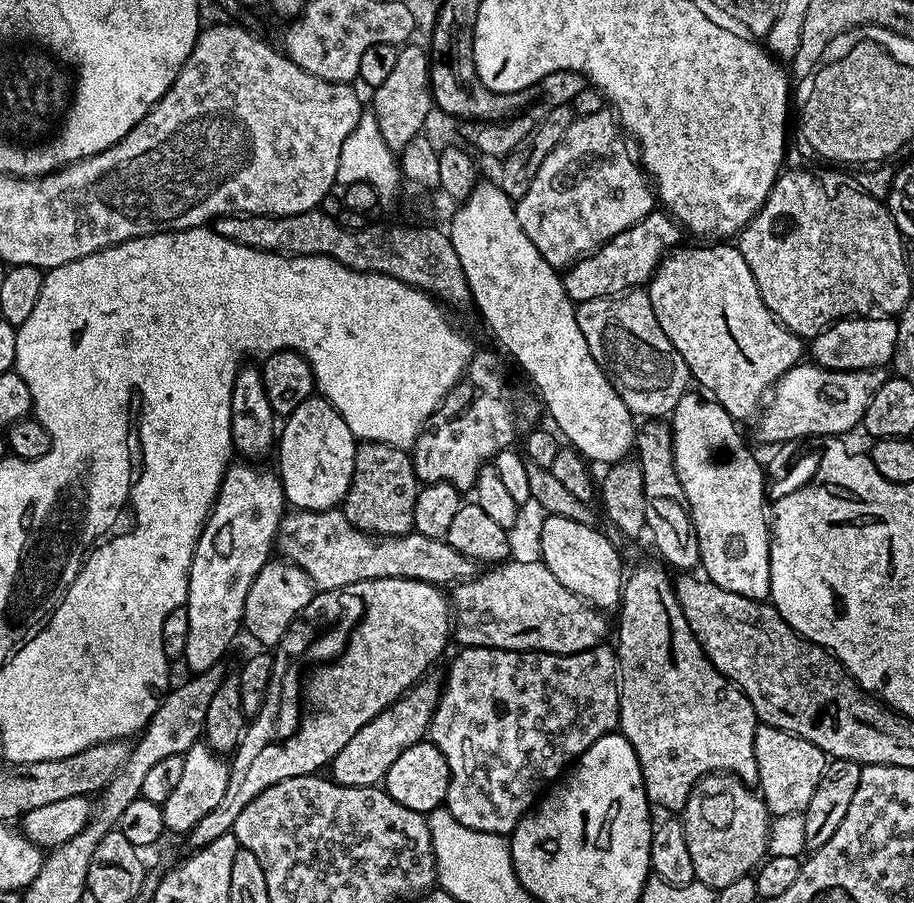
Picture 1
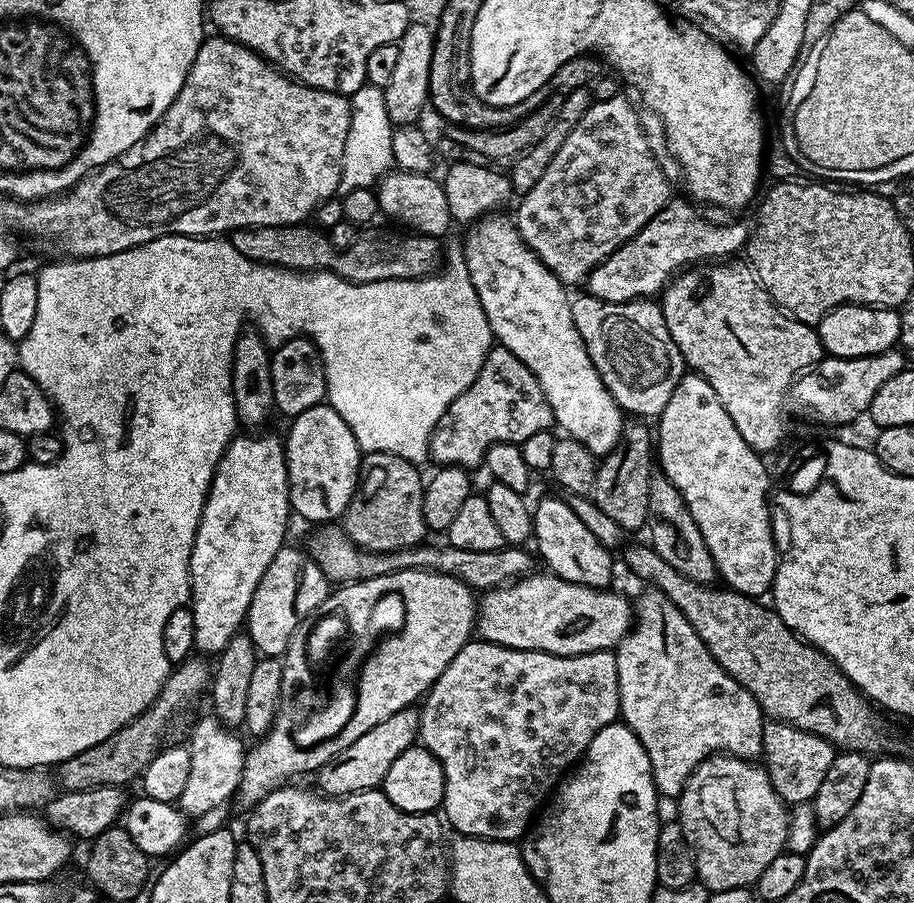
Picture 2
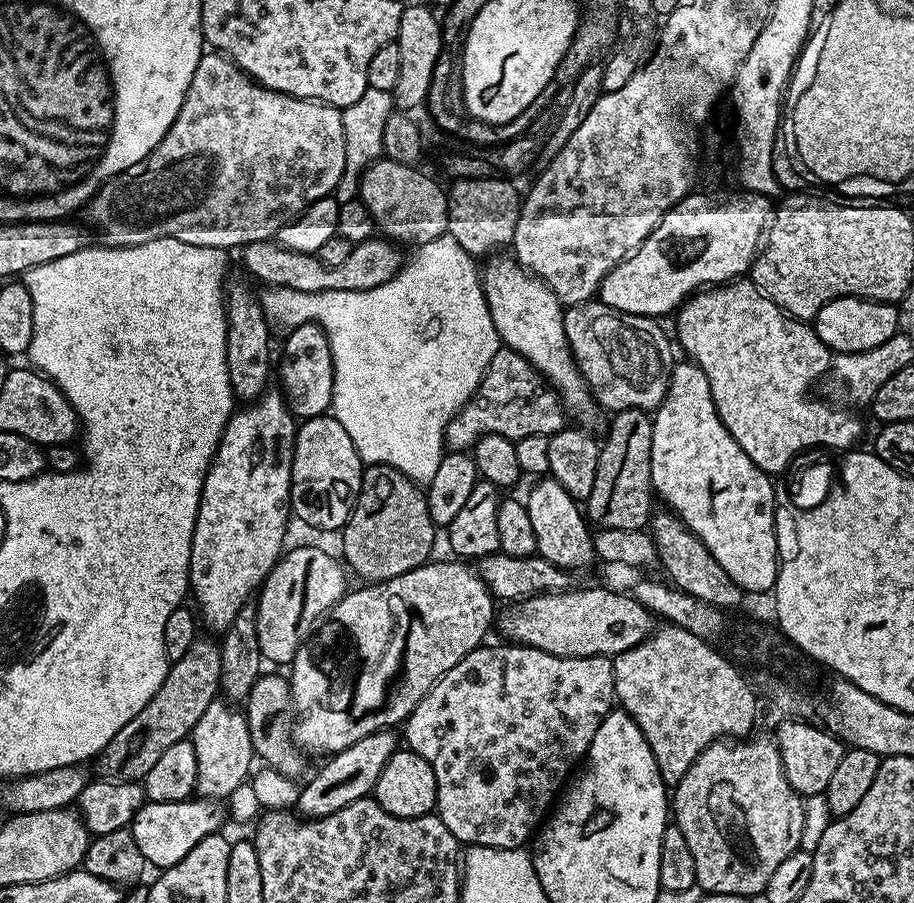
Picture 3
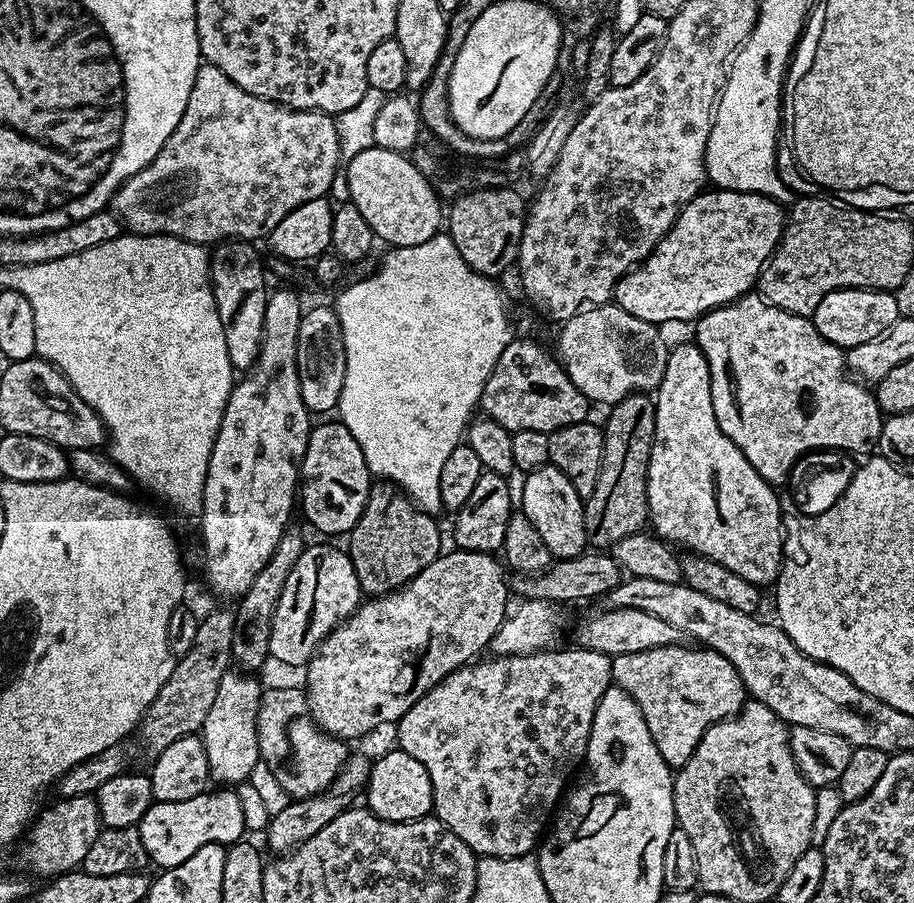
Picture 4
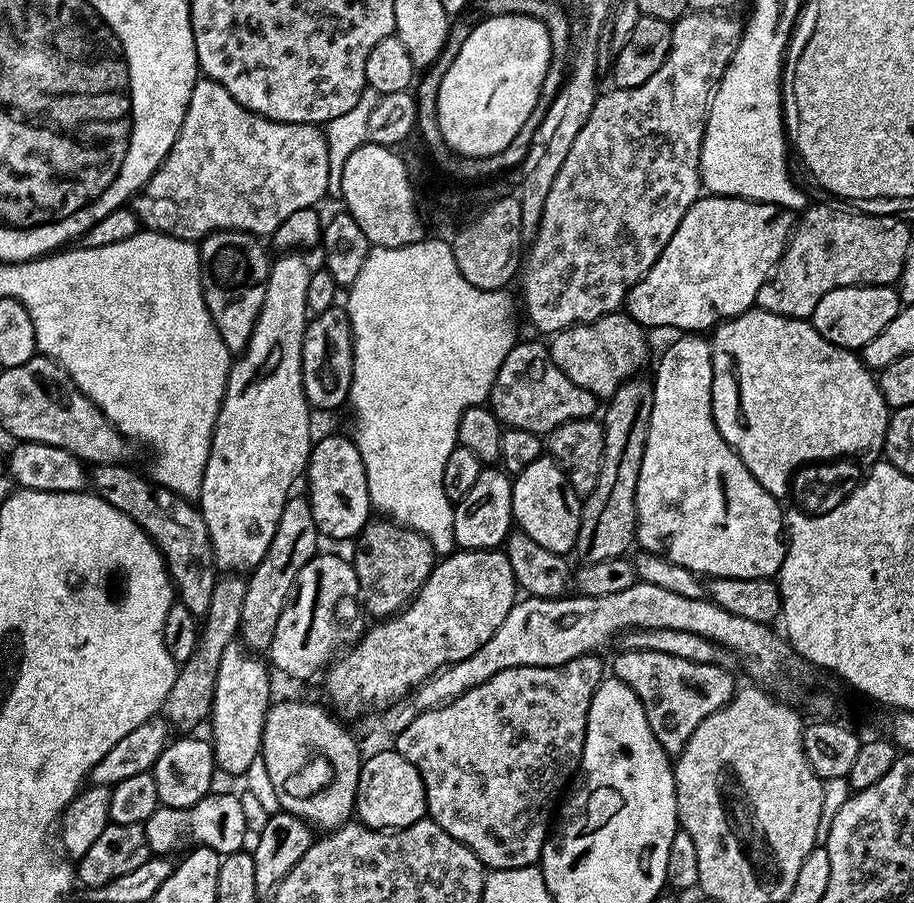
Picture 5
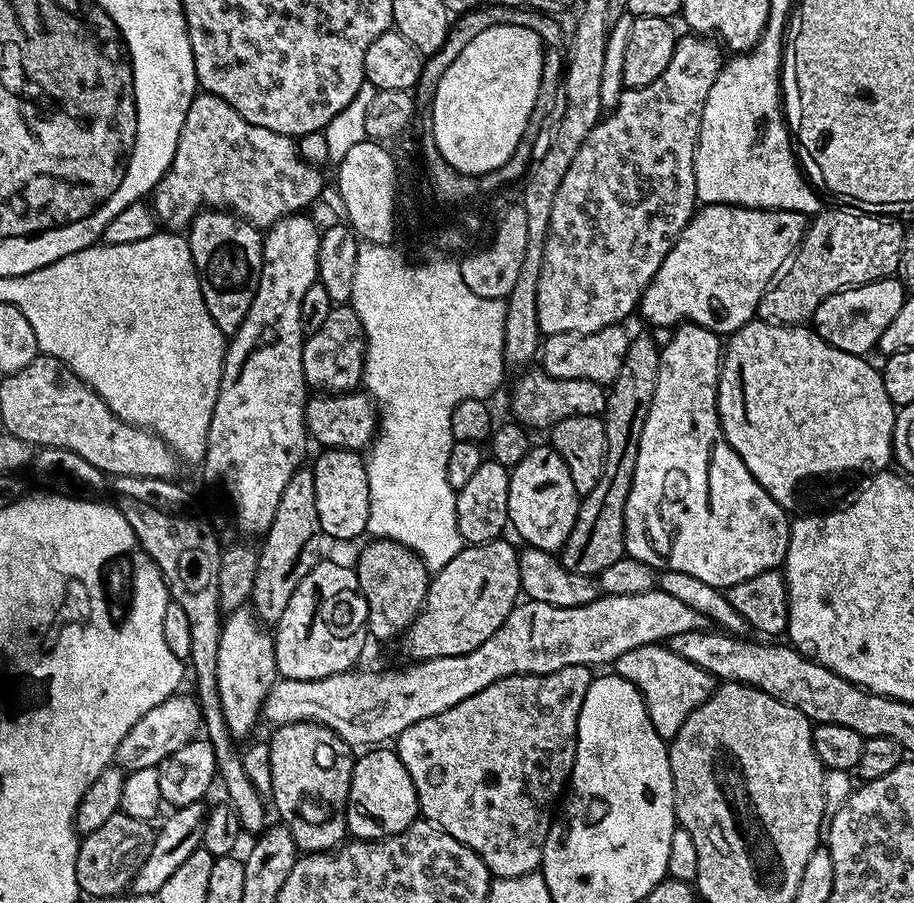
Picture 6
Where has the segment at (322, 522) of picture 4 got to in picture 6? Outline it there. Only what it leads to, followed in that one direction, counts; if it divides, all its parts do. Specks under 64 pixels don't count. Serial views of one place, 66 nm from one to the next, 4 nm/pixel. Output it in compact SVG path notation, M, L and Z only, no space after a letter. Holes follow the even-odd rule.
M324 448L316 464L311 465L314 474L314 498L318 502L318 522L325 537L333 536L336 540L352 540L355 536L364 536L368 527L368 465L359 451L351 448Z

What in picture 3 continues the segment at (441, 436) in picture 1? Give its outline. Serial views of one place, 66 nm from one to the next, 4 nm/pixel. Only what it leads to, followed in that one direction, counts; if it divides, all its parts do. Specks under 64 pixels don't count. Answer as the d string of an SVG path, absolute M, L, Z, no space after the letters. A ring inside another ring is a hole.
M501 346L494 354L476 393L468 399L458 415L448 423L446 444L452 450L468 450L479 436L502 434L502 438L521 440L526 434L549 437L566 426L566 409L559 392L543 374L512 348Z

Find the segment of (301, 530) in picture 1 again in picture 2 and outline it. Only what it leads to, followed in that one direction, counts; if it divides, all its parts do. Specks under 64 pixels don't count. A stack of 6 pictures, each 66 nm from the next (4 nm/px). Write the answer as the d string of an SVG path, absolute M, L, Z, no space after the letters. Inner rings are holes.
M320 526L313 532L316 533L306 545L306 551L330 582L369 580L375 576L384 576L387 572L401 572L403 568L421 568L427 572L441 572L458 578L473 590L487 590L501 588L503 584L510 584L514 580L523 580L534 571L533 553L528 553L529 549L524 546L505 546L498 550L462 550L451 546L435 548L431 542L425 542L401 552L367 552L346 535L343 527Z

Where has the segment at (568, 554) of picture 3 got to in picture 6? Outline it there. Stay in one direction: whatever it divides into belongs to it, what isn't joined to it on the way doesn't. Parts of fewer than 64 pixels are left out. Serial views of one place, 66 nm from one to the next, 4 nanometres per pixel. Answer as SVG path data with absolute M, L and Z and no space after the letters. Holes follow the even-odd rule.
M534 446L510 472L508 523L511 531L516 531L529 548L559 553L574 530L581 499L560 455L550 446Z

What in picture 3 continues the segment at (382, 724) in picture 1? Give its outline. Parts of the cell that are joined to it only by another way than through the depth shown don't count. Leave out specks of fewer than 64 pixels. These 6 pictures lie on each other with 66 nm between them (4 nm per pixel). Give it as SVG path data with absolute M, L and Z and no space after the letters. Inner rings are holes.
M392 730L375 732L354 742L354 746L327 757L321 763L324 765L313 774L312 781L303 785L295 811L304 818L319 818L350 806L350 802L365 799L375 789L378 774L382 774L386 762L390 762L390 758L398 751L394 733Z

